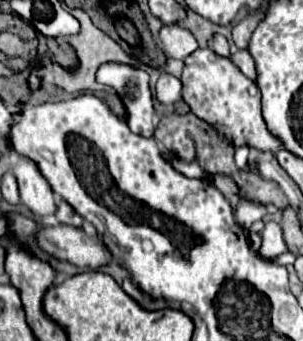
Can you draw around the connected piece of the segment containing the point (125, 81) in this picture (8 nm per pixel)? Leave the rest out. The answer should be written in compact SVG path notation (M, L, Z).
M103 64L99 70L97 70L97 82L101 84L107 84L111 86L121 98L123 98L123 104L129 112L129 118L127 118L127 124L129 128L139 134L139 136L145 136L145 138L153 138L153 130L155 130L155 110L153 110L153 98L151 98L151 92L149 92L149 74L143 72L143 70L135 70L135 68L129 68L129 66L123 66L123 64Z

